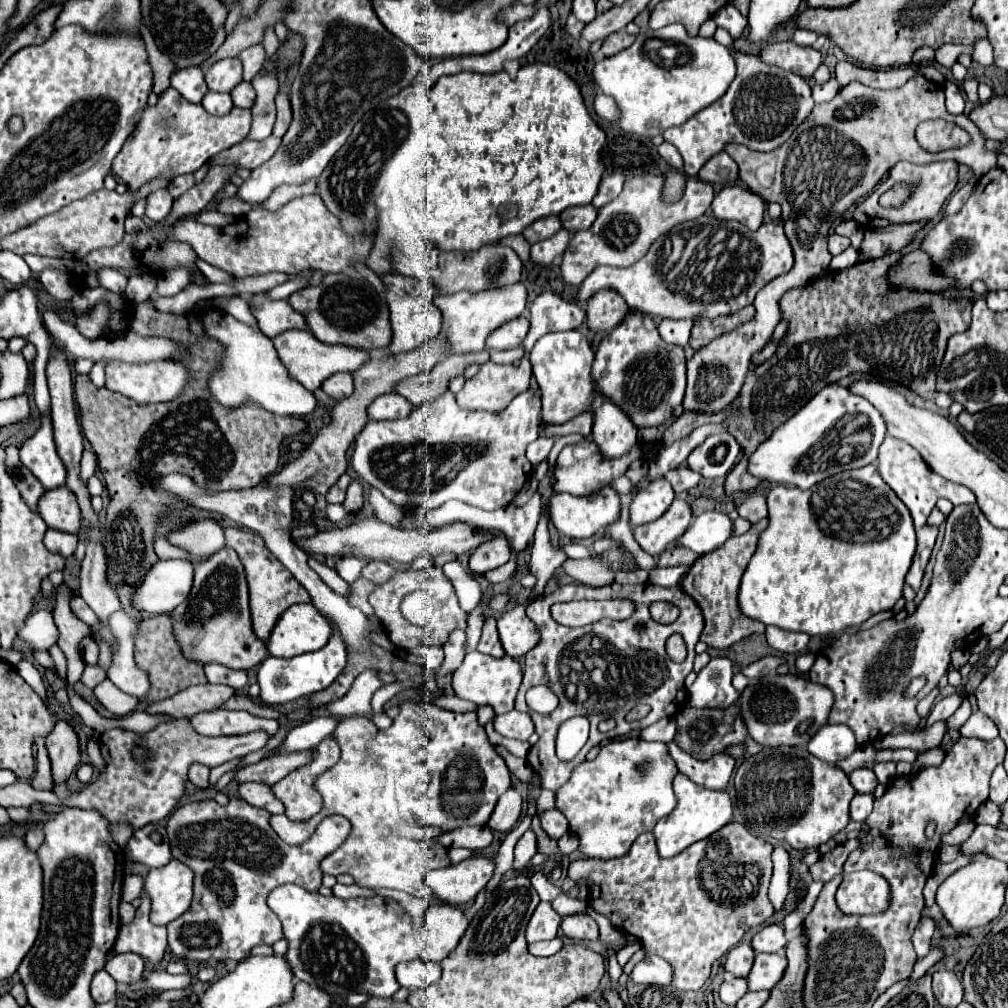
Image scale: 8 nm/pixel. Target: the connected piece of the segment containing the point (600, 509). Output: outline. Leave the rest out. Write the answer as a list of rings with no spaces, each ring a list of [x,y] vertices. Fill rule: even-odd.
[[[609,486],[607,490],[601,490],[597,494],[593,494],[593,498],[579,498],[579,496],[571,496],[571,494],[555,494],[551,498],[551,508],[549,508],[551,520],[555,524],[555,528],[565,534],[571,540],[579,540],[579,538],[591,538],[597,532],[601,532],[603,528],[607,528],[611,522],[619,520],[621,514],[621,500],[619,494]]]

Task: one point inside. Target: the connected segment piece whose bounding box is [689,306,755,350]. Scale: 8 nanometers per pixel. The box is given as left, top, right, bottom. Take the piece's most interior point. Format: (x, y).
(704, 331)

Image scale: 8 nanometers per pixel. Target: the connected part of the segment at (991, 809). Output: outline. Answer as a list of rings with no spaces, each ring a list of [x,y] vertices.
[[[989,799],[978,807],[976,815],[974,821],[977,825],[986,824],[997,827],[1001,820],[1001,812],[998,806]]]

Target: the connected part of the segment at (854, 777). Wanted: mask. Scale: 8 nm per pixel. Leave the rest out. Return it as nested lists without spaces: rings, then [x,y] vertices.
[[[859,768],[859,770],[853,770],[849,774],[849,780],[853,784],[853,788],[861,794],[873,794],[873,790],[877,788],[877,776],[871,768]]]

